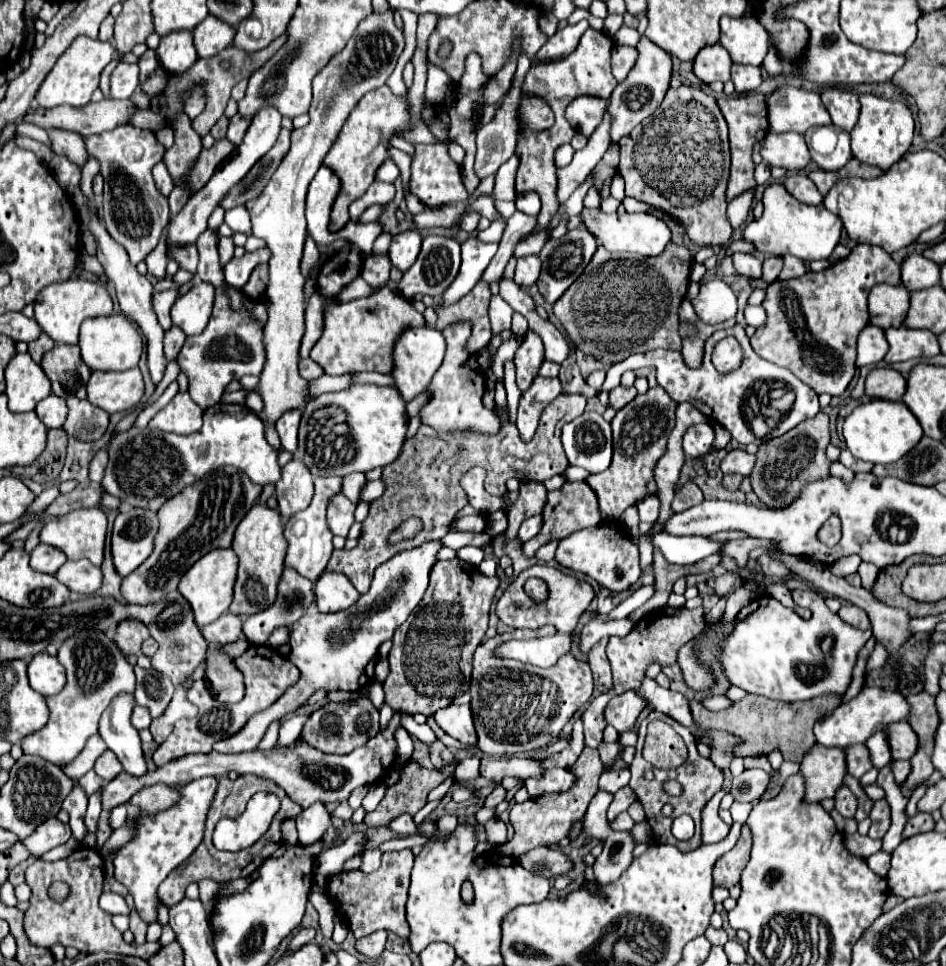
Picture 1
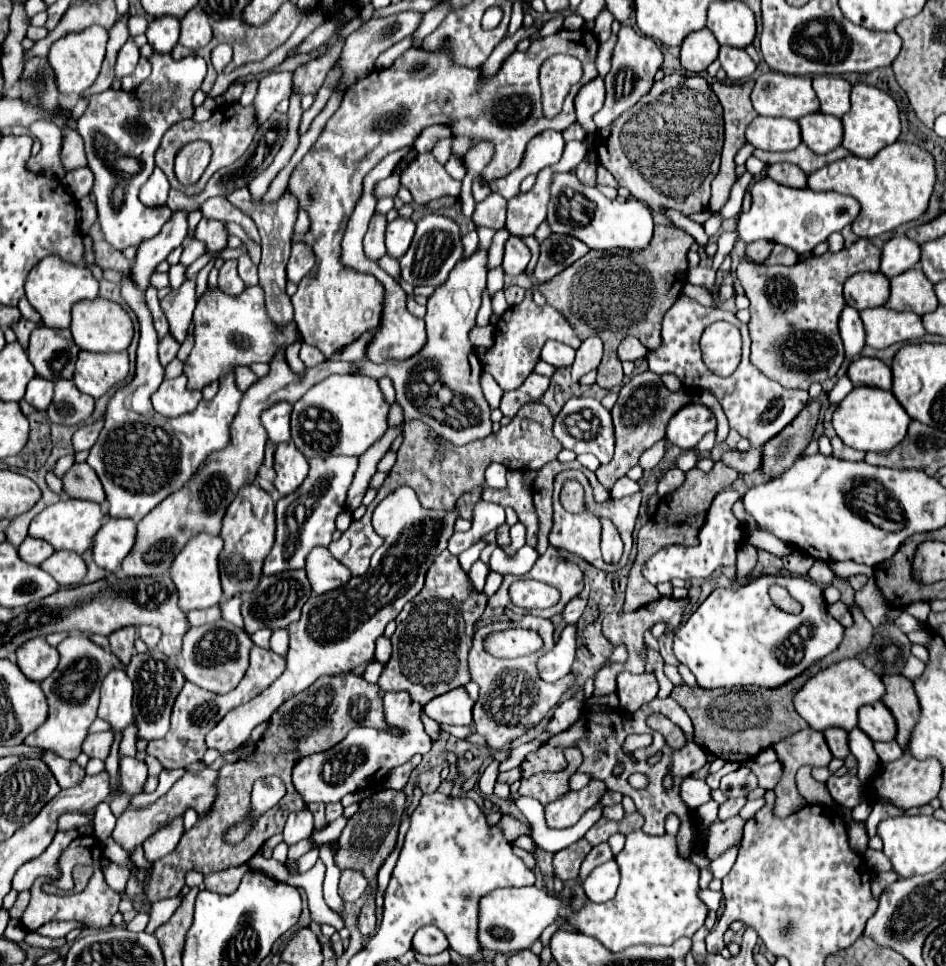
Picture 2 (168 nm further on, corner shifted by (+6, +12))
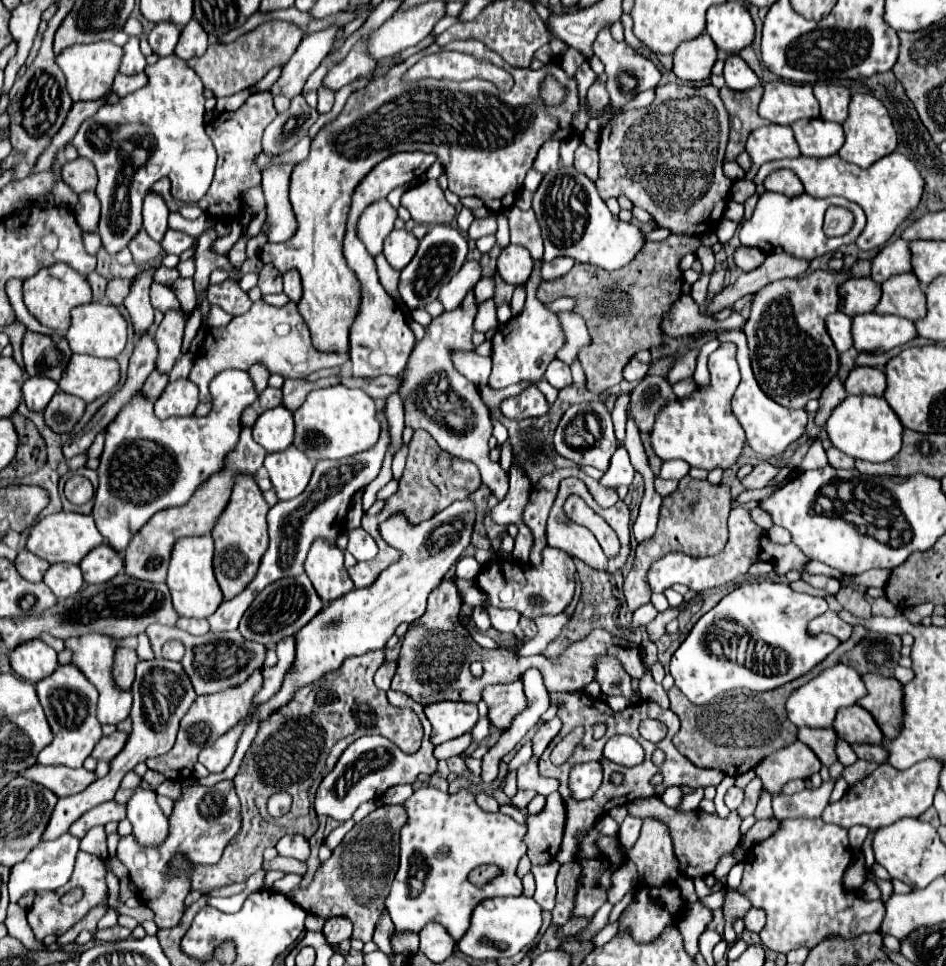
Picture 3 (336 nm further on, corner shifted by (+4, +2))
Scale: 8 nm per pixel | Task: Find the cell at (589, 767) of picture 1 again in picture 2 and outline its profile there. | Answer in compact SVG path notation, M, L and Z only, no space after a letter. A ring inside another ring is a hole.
M567 768L563 772L557 772L557 774L531 776L529 780L521 780L519 796L531 796L531 798L539 800L543 806L547 806L571 790L569 778L571 778L571 770L567 770Z

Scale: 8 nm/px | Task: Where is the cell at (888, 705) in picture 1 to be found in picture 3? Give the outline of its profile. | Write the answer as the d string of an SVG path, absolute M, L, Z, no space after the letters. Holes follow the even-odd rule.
M835 664L823 672L819 672L813 680L799 686L791 692L787 700L787 716L795 726L809 726L809 728L829 728L837 710L843 706L853 706L859 698L867 694L861 676L851 670L847 664Z

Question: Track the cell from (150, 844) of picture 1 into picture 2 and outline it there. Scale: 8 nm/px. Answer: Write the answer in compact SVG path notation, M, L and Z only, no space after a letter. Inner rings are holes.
M177 816L169 824L161 826L143 844L145 860L153 864L153 862L161 860L161 856L167 856L169 852L173 852L177 848L177 844L179 844L179 838L183 836L183 832L185 832L185 828L183 828L183 816Z

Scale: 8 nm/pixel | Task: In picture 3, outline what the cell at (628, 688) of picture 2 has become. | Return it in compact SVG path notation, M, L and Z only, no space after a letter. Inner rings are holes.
M599 656L595 658L595 678L593 678L605 696L621 694L625 698L633 698L631 676L623 670L621 662L615 656Z

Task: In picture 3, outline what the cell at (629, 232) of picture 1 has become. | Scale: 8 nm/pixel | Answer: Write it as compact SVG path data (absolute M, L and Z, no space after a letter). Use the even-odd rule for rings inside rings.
M557 168L545 174L539 188L533 192L533 212L541 226L541 236L545 244L543 262L551 262L559 256L571 256L577 262L595 264L605 270L617 270L629 264L643 246L643 234L635 224L621 222L611 216L607 204L599 198L595 182L589 178L569 178L585 176L575 168Z

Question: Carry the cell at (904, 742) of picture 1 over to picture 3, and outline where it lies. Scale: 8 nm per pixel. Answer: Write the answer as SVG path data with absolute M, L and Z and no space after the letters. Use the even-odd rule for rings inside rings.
M847 706L843 710L839 710L839 714L835 716L835 722L833 722L833 730L835 734L849 742L849 744L855 744L855 742L869 742L869 744L881 744L883 740L883 734L879 730L879 726L875 724L873 716L861 708L861 706Z

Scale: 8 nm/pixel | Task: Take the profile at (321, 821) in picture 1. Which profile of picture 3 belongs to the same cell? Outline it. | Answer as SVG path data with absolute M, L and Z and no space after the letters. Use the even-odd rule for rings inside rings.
M301 834L283 836L275 848L277 848L279 856L289 856L299 862L307 862L307 858L309 858L309 842Z

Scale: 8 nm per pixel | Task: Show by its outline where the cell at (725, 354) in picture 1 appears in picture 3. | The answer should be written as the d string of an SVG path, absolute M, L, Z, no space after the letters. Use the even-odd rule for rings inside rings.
M721 344L707 360L711 380L707 386L699 386L693 394L685 398L675 398L667 402L655 416L655 426L651 430L651 448L665 460L685 460L693 468L703 468L711 472L713 468L729 470L737 464L745 444L745 432L731 410L731 398L739 384L739 366L735 362L735 344Z

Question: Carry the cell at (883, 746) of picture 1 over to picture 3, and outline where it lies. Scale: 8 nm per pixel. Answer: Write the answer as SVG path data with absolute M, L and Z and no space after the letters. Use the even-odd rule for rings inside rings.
M837 740L837 744L835 744L835 754L837 754L837 760L839 760L843 766L851 766L851 764L857 760L853 748L851 748L845 740Z

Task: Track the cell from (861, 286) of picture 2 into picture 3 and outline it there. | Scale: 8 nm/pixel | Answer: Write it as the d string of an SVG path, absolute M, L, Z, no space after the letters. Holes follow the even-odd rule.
M851 278L839 286L841 312L847 316L857 316L863 312L873 312L881 298L881 288L871 278Z

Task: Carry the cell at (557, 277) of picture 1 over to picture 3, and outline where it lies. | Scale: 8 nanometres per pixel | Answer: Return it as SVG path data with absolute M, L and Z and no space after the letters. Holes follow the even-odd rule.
M555 258L555 260L543 264L543 268L541 268L541 278L543 278L543 280L561 278L561 276L567 274L573 266L575 266L575 260L573 260L573 258Z

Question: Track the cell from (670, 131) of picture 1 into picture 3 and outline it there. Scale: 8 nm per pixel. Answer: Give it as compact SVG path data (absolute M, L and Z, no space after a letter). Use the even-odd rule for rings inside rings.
M657 86L655 100L647 108L621 112L601 130L599 178L595 182L599 196L603 200L611 196L627 196L637 208L647 210L655 218L657 226L667 228L671 234L711 234L723 218L725 206L729 202L729 190L733 186L733 180L729 180L721 170L727 138L729 116L715 86ZM671 100L685 100L687 104L679 108L669 108Z

